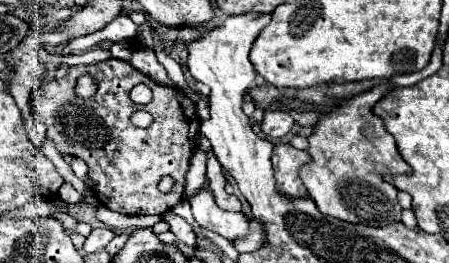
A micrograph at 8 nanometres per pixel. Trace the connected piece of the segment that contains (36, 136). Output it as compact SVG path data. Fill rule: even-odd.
M33 115L33 127L29 129L29 137L31 137L31 141L41 149L41 145L43 145L43 139L45 139L45 127L41 125L41 121Z

